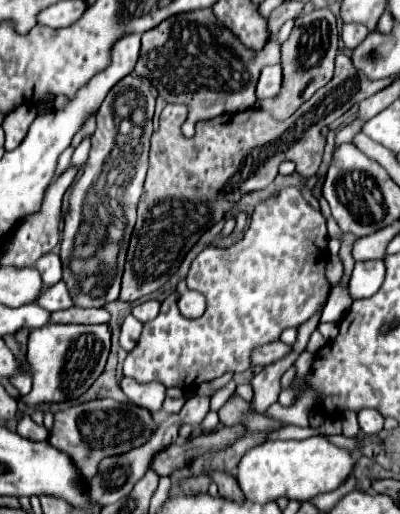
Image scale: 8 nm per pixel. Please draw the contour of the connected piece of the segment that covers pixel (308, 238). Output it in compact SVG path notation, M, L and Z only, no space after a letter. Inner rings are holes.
M282 188L276 198L268 198L252 212L252 224L246 236L228 246L208 246L192 262L186 284L206 296L206 312L202 318L188 320L178 310L178 294L172 292L160 306L160 314L144 324L142 336L134 352L124 360L124 376L138 382L162 382L164 386L178 386L184 392L210 382L224 372L244 372L250 368L250 354L254 348L280 338L282 330L296 328L322 308L330 294L330 284L324 276L328 262L328 232L320 210L314 210L296 188Z

